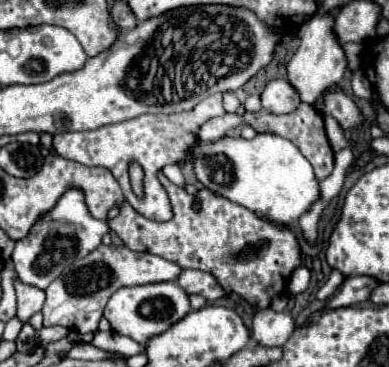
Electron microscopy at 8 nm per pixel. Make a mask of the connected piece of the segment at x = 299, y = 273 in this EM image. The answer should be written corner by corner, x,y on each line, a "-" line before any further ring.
303,265
293,271
293,275
289,279
289,285
287,285
287,291
291,293
291,297
295,297
295,295
299,295
307,289
309,275
311,275
310,270

